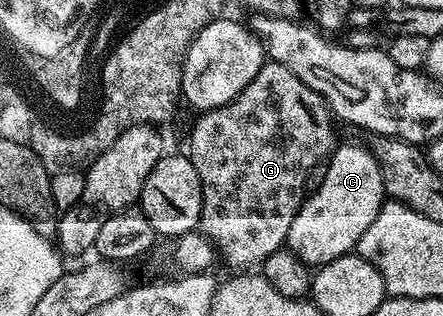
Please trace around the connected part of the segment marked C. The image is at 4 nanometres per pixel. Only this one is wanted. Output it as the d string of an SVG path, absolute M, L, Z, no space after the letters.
M335 146L326 163L327 176L324 181L320 182L318 189L307 194L302 200L302 208L296 217L292 217L292 229L288 229L285 246L311 268L317 269L328 261L336 261L336 257L351 254L357 248L360 237L364 237L368 225L372 225L382 211L382 204L387 198L382 184L382 170L374 159L374 152L362 147Z

